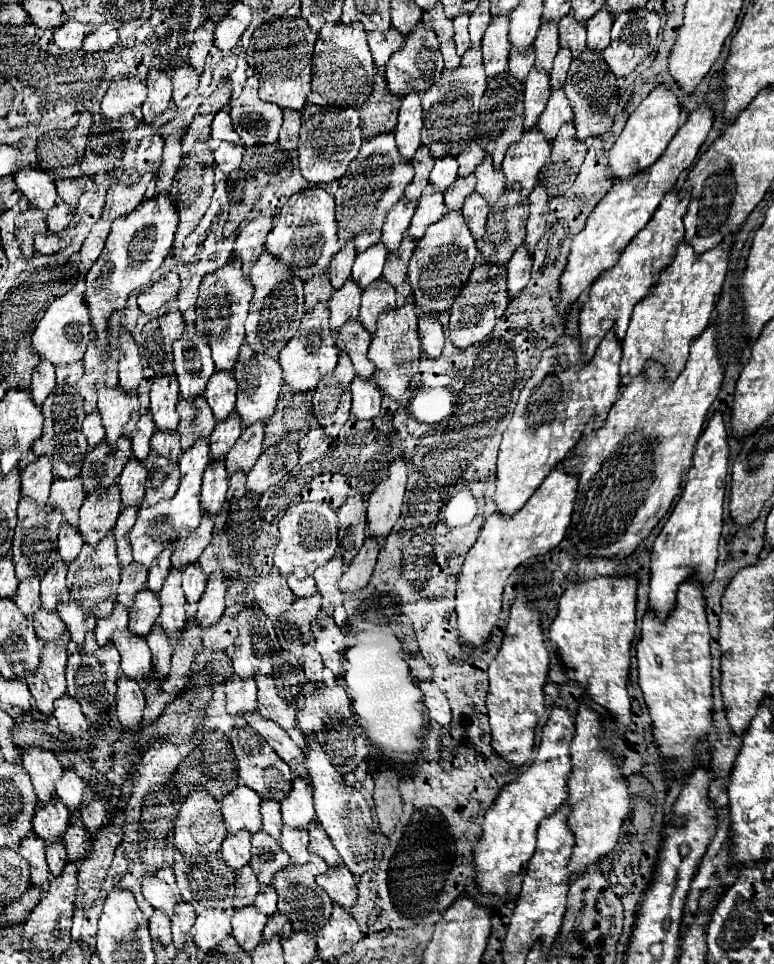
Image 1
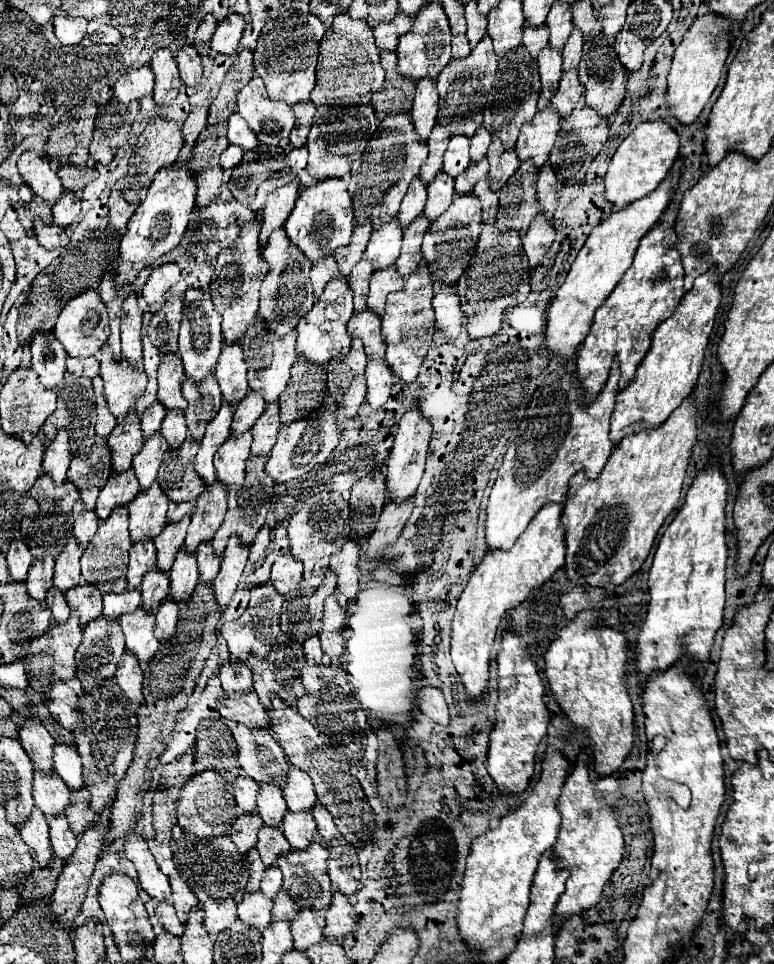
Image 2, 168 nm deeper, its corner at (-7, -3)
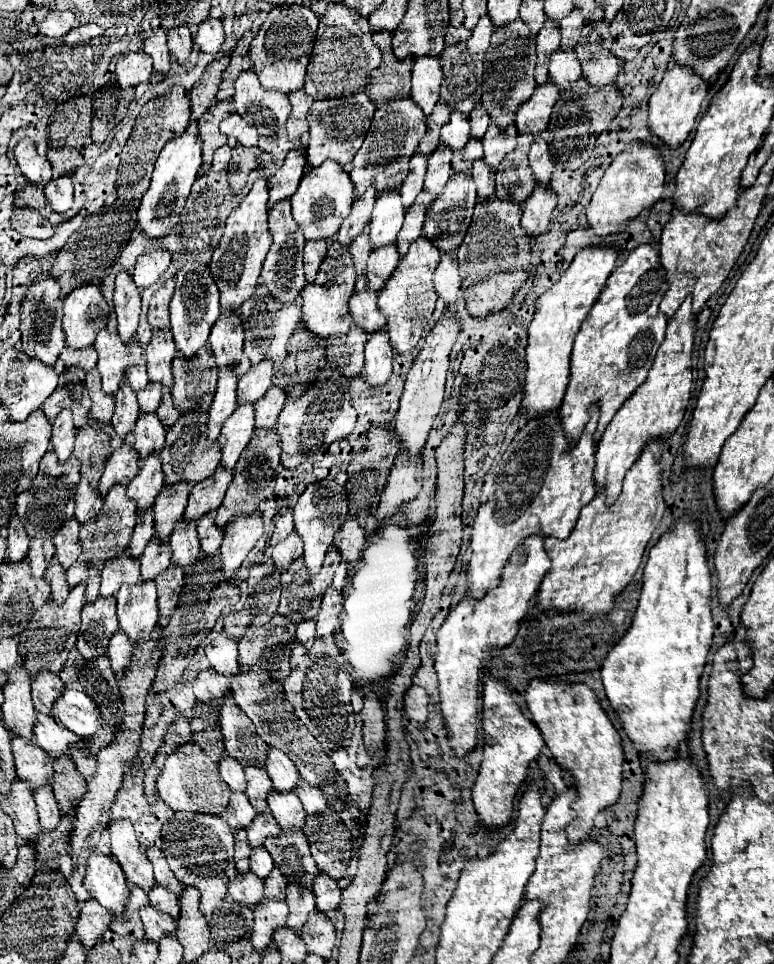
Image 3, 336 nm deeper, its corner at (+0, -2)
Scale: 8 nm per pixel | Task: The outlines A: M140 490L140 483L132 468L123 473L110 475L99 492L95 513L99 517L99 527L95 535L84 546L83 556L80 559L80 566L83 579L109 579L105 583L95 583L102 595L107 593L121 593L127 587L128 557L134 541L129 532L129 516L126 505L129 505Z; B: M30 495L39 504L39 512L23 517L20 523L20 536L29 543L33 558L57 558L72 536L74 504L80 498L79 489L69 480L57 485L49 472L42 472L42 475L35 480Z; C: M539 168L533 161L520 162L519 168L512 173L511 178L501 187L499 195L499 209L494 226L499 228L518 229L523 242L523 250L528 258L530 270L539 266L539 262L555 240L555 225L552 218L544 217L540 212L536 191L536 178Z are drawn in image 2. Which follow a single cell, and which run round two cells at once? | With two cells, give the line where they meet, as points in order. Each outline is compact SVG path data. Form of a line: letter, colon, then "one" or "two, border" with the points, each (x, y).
A: two, border (125, 506), (116, 507), (100, 521)
B: one
C: two, border (539, 211), (528, 224), (528, 229), (523, 234), (523, 238)

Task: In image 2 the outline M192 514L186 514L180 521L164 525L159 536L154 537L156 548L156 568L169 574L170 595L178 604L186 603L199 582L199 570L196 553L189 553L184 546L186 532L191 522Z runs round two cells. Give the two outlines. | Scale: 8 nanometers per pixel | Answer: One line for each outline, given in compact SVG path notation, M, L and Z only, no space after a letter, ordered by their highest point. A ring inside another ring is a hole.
M186 514L180 521L165 524L159 536L154 537L156 568L160 571L168 573L171 569L177 550L184 546L191 518L192 514Z
M185 546L180 547L168 574L170 595L179 605L186 603L199 582L197 554L189 553Z

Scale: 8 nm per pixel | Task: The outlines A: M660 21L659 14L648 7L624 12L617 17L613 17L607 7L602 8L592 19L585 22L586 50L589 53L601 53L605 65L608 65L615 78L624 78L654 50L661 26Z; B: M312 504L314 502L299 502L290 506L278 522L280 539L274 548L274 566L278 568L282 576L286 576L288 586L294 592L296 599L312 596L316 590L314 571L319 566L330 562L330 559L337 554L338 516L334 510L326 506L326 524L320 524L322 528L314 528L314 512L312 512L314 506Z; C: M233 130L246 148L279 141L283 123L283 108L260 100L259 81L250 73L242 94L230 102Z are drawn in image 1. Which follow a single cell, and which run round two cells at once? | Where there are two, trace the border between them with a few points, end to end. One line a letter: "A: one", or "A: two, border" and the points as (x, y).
A: two, border (615, 17), (610, 28), (610, 41), (600, 52)
B: one
C: one

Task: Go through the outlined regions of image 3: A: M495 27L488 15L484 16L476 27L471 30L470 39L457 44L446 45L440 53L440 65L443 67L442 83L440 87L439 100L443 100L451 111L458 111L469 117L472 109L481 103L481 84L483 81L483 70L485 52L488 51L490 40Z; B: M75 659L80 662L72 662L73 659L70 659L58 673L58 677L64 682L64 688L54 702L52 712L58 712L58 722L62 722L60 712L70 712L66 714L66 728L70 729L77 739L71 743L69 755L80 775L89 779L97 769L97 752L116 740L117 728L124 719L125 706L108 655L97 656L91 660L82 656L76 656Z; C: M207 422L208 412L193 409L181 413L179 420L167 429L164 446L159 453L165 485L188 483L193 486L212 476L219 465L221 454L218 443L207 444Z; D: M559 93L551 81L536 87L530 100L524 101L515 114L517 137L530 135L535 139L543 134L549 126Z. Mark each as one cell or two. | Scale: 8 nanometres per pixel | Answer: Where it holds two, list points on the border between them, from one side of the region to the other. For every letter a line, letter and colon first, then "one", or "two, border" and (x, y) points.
A: one
B: one
C: one
D: one

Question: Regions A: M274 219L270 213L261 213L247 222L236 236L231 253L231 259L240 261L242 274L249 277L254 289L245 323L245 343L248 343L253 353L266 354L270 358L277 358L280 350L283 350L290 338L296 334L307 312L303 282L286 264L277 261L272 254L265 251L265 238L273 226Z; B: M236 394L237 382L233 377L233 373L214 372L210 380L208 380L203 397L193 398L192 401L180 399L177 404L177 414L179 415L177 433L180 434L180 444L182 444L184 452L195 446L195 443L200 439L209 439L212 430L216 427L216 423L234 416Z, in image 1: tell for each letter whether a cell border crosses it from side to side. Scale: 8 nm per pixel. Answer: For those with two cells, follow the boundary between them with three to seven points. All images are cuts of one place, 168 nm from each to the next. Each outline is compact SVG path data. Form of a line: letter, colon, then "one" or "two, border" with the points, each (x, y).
A: two, border (264, 250), (251, 266), (249, 276)
B: two, border (204, 396), (210, 409), (217, 422)

